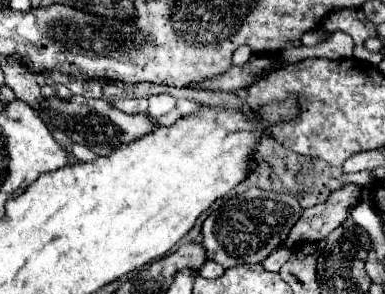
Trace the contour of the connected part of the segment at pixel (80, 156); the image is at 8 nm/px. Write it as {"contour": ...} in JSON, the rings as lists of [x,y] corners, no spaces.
{"contour":[[[73,144],[72,153],[78,160],[83,162],[89,162],[96,158],[96,154],[91,152],[87,146],[81,144]]]}

